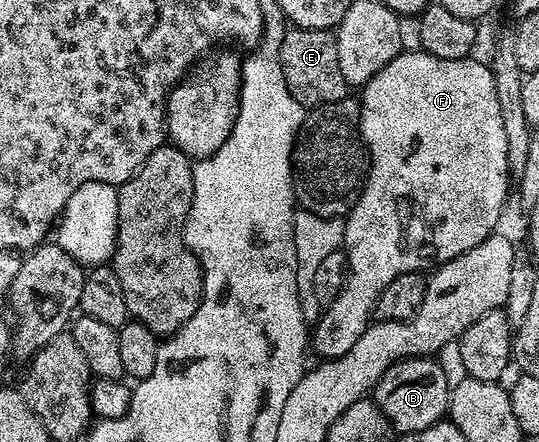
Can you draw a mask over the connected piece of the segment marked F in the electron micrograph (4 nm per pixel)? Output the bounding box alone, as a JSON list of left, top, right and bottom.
[310,49,510,360]

